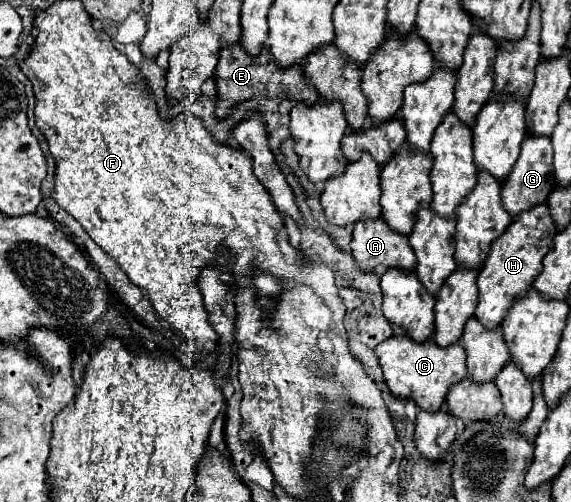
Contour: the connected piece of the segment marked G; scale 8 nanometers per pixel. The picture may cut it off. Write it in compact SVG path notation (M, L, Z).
M527 135L527 139L523 139L521 143L521 153L519 159L515 161L511 173L507 175L507 179L503 181L503 207L511 213L511 217L515 217L517 213L533 207L535 203L541 203L549 197L549 193L555 187L555 177L553 177L553 147L551 147L551 139L543 137L543 135Z

